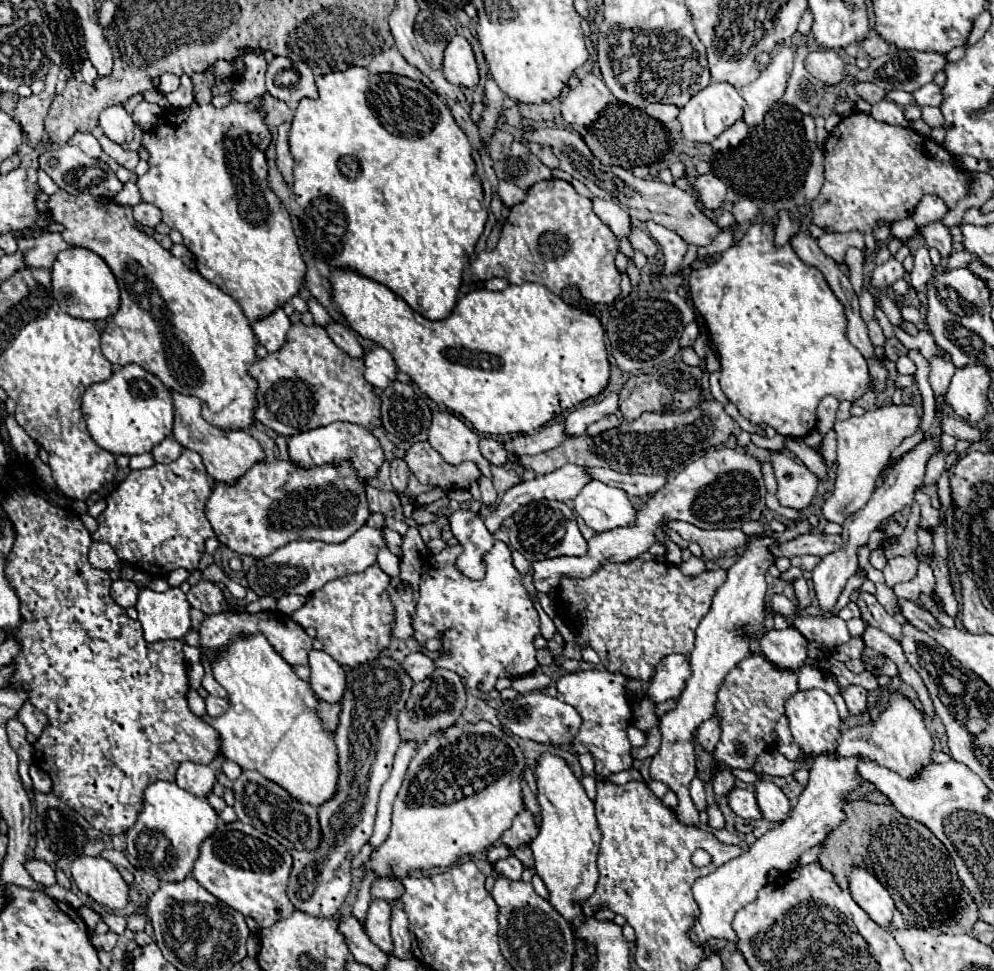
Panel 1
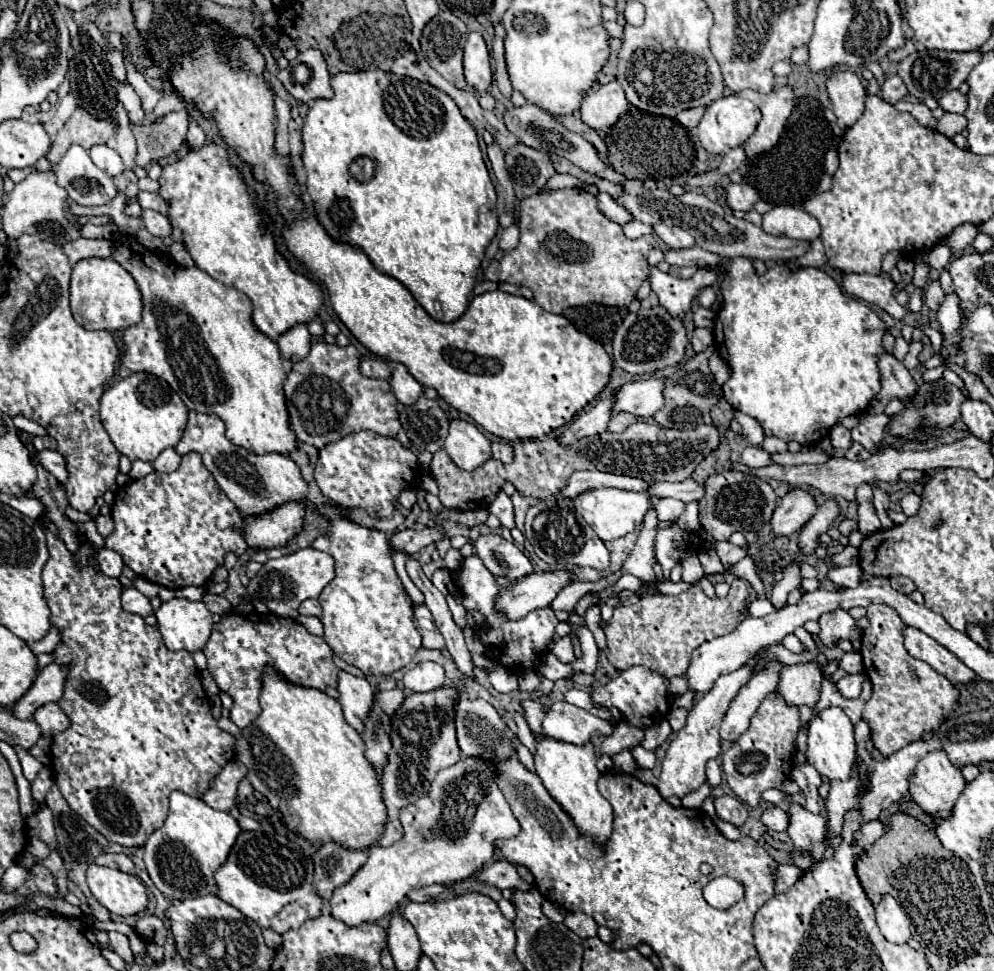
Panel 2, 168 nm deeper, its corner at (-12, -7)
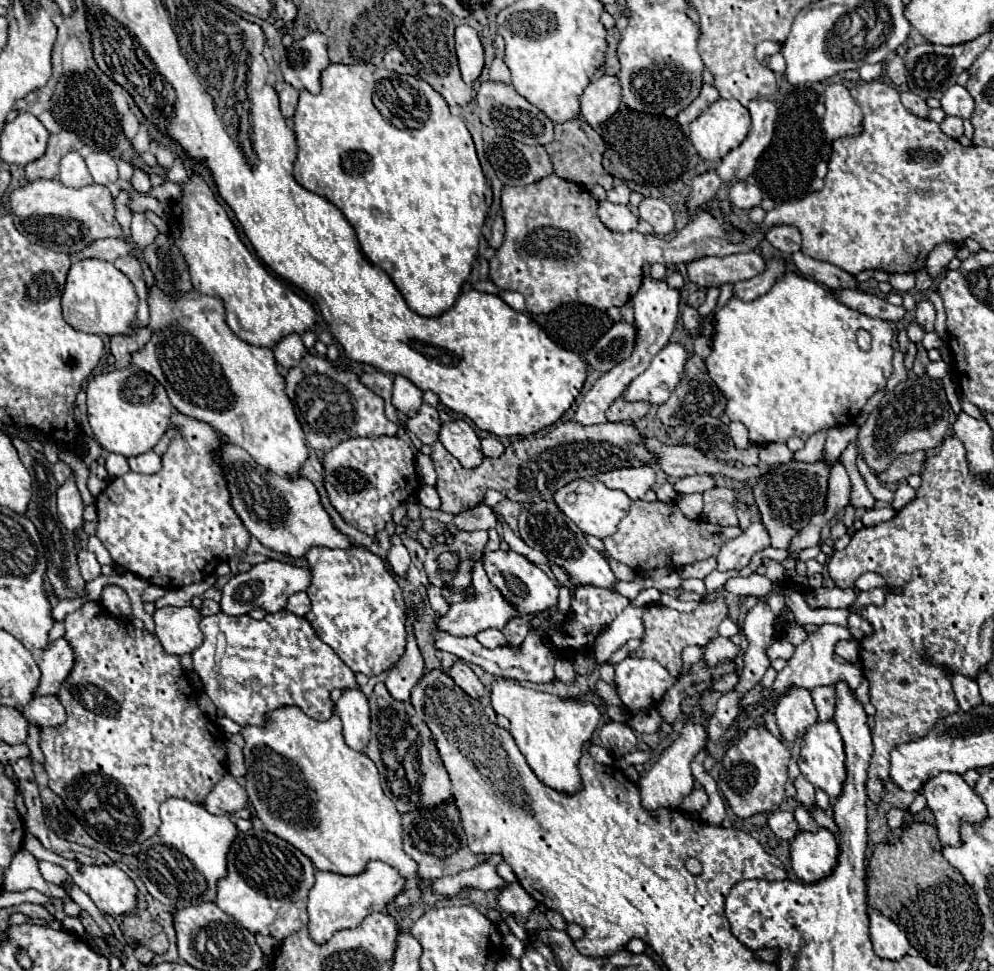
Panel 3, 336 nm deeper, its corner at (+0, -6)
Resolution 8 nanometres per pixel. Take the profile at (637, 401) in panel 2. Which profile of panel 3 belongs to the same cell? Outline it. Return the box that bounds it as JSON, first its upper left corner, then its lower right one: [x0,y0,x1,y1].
[624,343,688,405]

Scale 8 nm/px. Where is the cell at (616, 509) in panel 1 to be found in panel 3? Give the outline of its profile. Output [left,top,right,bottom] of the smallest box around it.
[554,479,632,539]

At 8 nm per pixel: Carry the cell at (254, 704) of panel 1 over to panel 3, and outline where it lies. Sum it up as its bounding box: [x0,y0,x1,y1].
[242,707,422,907]

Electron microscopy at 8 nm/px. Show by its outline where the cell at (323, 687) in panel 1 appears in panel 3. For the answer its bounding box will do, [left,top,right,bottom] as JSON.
[336,689,370,751]

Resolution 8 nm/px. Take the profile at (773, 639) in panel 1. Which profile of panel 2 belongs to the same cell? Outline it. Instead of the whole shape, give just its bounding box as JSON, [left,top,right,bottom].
[778,662,820,706]

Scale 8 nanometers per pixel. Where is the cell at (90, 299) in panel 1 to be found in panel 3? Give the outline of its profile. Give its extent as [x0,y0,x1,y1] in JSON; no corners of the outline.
[62,259,138,335]

